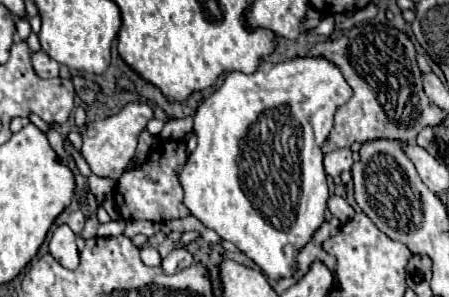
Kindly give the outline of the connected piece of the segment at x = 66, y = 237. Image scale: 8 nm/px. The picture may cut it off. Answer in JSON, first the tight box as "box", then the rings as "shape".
{"box":[49,224,79,270],"shape":[[[67,224],[57,226],[55,232],[51,234],[49,252],[61,266],[65,266],[69,270],[75,270],[79,266],[79,252],[77,252],[77,244],[75,244],[75,234]]]}

